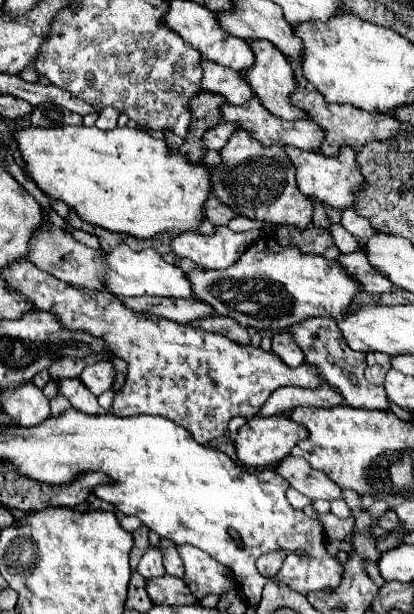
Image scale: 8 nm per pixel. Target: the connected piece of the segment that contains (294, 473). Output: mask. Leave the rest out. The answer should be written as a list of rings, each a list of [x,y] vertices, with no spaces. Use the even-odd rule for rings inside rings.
[[[287,456],[279,466],[277,472],[301,494],[305,494],[311,500],[343,500],[341,488],[323,472],[317,472],[309,466],[307,460],[297,456]]]

